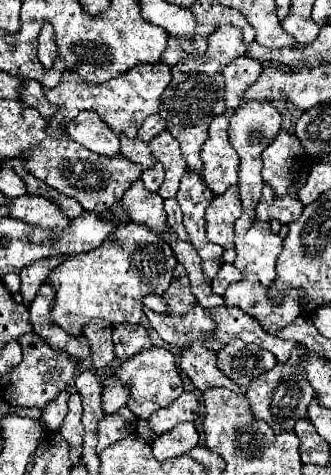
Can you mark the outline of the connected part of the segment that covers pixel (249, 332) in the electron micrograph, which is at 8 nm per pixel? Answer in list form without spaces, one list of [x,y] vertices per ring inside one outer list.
[[[217,306],[211,310],[211,316],[217,322],[215,340],[205,342],[205,346],[209,346],[215,352],[221,350],[231,338],[241,338],[243,342],[251,342],[251,344],[261,346],[263,350],[273,352],[277,356],[277,362],[285,364],[285,360],[289,360],[289,352],[299,346],[293,340],[281,340],[281,338],[265,332],[253,316],[241,312],[239,308]]]

